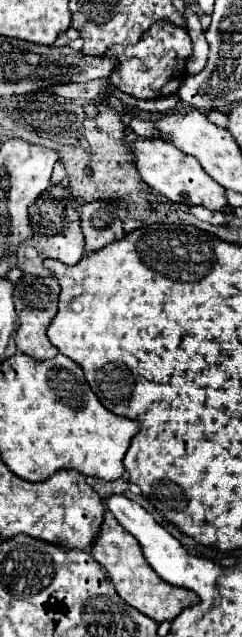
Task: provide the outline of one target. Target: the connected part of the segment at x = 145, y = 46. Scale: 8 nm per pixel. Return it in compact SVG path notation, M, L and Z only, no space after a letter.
M155 22L143 36L141 42L133 46L113 46L101 58L113 58L115 70L109 76L115 88L131 94L139 100L157 100L171 96L179 90L181 82L187 78L185 62L193 52L193 42L185 26L173 26L171 22Z

